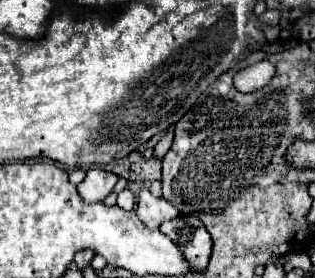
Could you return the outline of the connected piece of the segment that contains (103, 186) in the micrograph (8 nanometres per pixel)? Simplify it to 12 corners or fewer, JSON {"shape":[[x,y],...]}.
{"shape":[[93,167],[77,185],[85,203],[103,201],[117,175]]}

